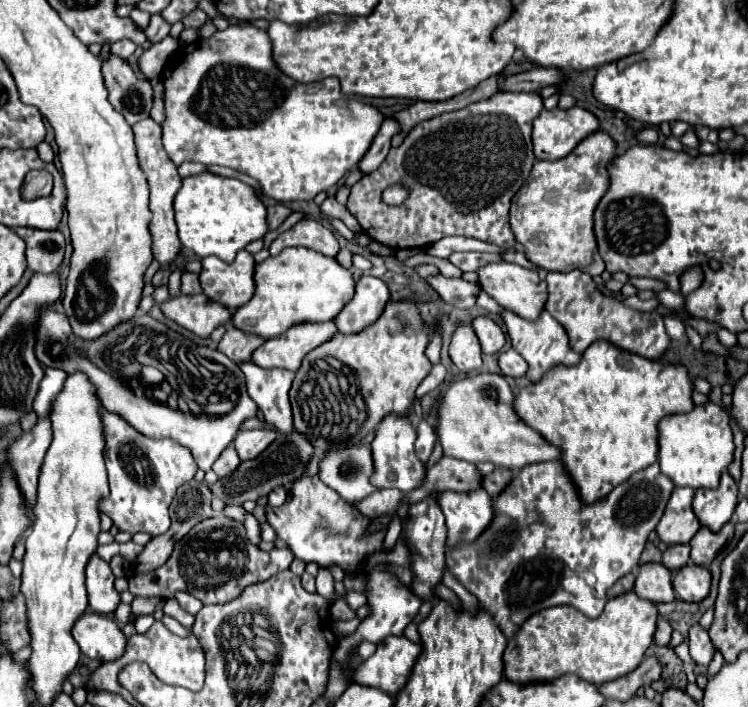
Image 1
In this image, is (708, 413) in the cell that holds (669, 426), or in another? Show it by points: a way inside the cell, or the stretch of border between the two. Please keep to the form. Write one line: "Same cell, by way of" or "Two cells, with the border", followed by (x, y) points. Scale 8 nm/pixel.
Same cell, by way of (671, 429), (687, 435)

